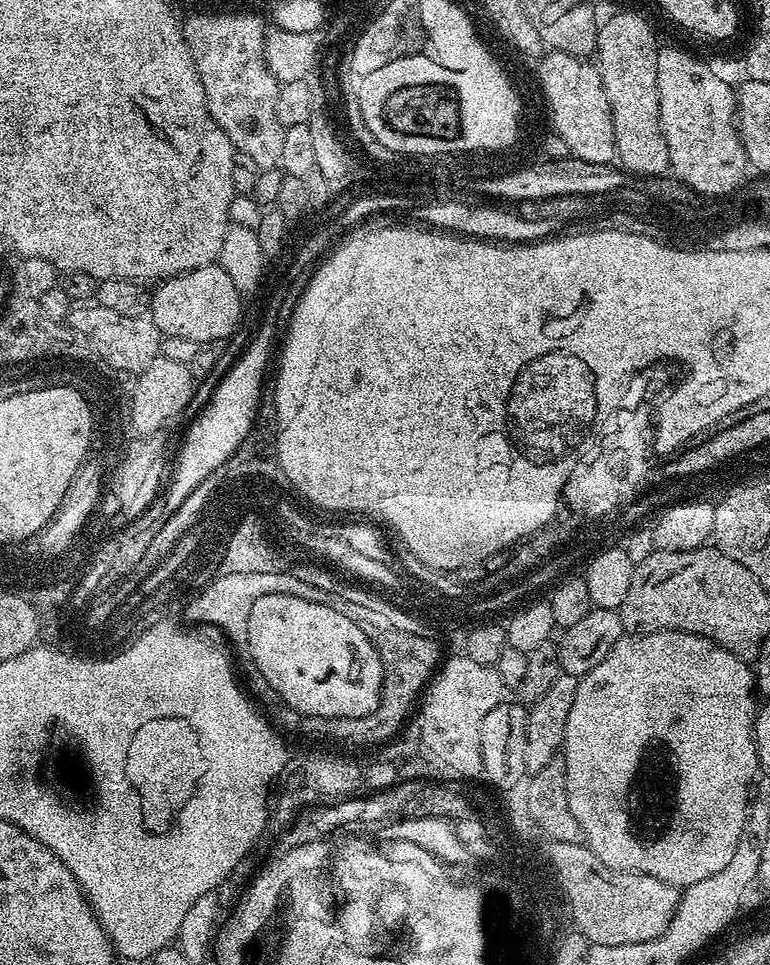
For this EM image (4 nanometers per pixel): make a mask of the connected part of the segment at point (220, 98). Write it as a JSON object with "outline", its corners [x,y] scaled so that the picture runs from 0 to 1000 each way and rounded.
{"outline":[[[255,12],[244,22],[238,22],[236,28],[244,51],[252,60],[252,68],[257,73],[257,81],[262,85],[262,93],[268,97],[270,117],[278,126],[283,126],[294,143],[299,143],[303,153],[319,160],[319,164],[330,164],[339,176],[364,174],[370,133],[361,126],[361,117],[356,114],[364,87],[348,72],[343,59],[345,32],[342,23],[327,12]]]}

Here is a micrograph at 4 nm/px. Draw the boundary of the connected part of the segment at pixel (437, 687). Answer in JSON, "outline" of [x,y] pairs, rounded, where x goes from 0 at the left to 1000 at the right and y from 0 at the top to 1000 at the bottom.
{"outline":[[[587,678],[570,689],[569,695],[556,706],[555,713],[548,718],[543,734],[551,738],[551,768],[555,772],[561,771],[561,781],[566,779],[561,788],[577,791],[583,796],[583,801],[597,806],[618,806],[627,801],[626,794],[626,748],[631,740],[642,736],[656,724],[657,714],[652,703],[640,689],[626,689],[622,686],[613,686],[610,682],[597,681]]]}

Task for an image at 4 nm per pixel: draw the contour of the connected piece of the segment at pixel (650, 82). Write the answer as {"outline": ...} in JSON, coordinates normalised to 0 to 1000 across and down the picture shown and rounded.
{"outline":[[[800,12],[779,29],[774,37],[771,65],[779,73],[782,89],[787,93],[787,106],[792,106],[792,118],[797,126],[800,166],[810,169],[817,179],[857,184],[871,175],[870,155],[860,139],[857,125],[857,98],[855,97],[855,56],[858,47],[852,46],[852,33],[847,25],[831,12]]]}

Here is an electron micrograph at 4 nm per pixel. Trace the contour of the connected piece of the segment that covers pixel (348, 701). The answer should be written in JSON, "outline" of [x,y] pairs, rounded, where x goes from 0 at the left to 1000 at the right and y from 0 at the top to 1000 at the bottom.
{"outline":[[[377,615],[345,616],[344,619],[335,620],[334,624],[330,625],[329,632],[325,633],[321,676],[329,686],[334,688],[342,702],[351,707],[352,711],[356,711],[356,715],[364,720],[365,726],[369,730],[374,728],[374,734],[381,738],[388,738],[391,743],[408,742],[412,747],[418,745],[470,744],[488,737],[494,726],[494,713],[499,710],[499,687],[494,684],[488,670],[475,661],[475,657],[470,657],[470,653],[465,653],[465,649],[460,649],[456,640],[448,640],[444,636],[439,636],[439,632],[434,632],[430,625],[417,624],[395,616],[379,617]]]}

